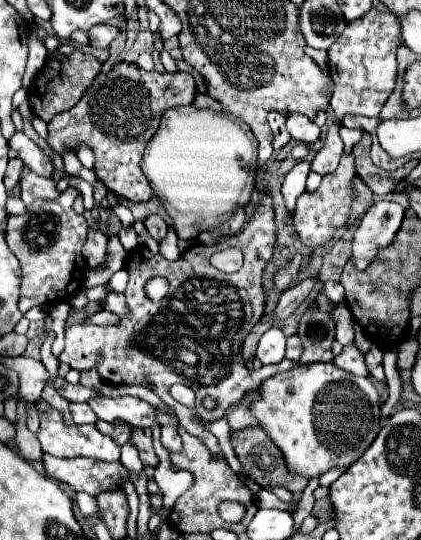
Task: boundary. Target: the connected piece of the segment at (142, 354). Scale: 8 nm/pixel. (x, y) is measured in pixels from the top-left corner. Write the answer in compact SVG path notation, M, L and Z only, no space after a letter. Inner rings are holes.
M265 190L263 196L255 202L255 212L245 228L237 234L227 236L213 246L191 246L179 260L169 262L161 254L151 254L149 248L137 246L129 252L127 270L129 284L125 288L127 296L127 314L119 316L117 326L87 326L75 324L65 332L65 350L59 356L59 362L69 364L73 370L83 372L91 370L99 362L97 372L105 384L111 386L147 386L151 388L165 404L169 404L179 416L179 424L193 436L201 438L213 454L221 454L217 438L205 428L205 424L195 424L195 418L205 422L215 422L225 416L225 410L243 398L247 390L259 390L261 384L283 372L291 370L295 364L283 360L275 368L247 370L241 346L251 328L259 322L265 312L265 288L263 288L263 270L271 262L275 252L277 228L273 200ZM239 246L245 254L243 268L235 274L225 274L209 264L211 254L227 248ZM153 276L163 276L169 282L169 292L161 302L151 302L145 296L145 282ZM171 384L185 384L195 392L195 408L187 408L175 402L169 394ZM205 396L217 398L219 406L213 412L207 412L201 406Z

